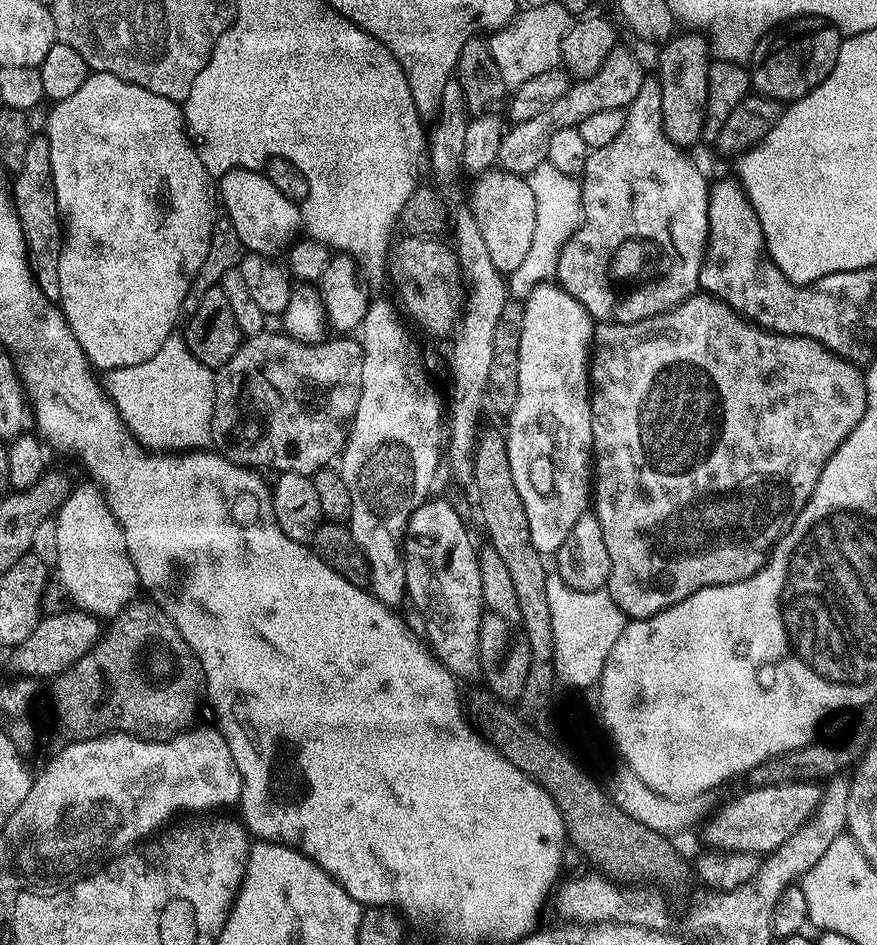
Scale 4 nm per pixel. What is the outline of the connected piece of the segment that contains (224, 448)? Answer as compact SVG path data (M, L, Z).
M265 330L247 337L214 376L211 447L224 459L241 464L243 468L273 468L276 474L293 472L311 476L318 469L329 467L344 450L344 441L362 394L364 351L360 341L336 339L340 340L328 338L319 344L306 344L280 330Z

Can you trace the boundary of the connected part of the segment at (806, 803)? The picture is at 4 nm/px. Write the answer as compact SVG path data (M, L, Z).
M815 783L779 784L769 788L753 787L725 808L711 813L712 821L704 828L704 840L709 849L730 852L755 852L782 846L812 817L820 802L821 789Z

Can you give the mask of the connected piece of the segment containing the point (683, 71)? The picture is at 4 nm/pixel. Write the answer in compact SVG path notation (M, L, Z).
M699 34L673 35L659 49L660 84L662 94L660 117L664 137L681 150L688 150L691 144L701 142L704 135L704 111L707 108L707 78L710 63L710 49L707 40Z

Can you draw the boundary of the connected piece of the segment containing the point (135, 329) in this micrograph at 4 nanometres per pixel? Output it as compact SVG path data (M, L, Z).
M92 72L78 86L70 98L57 100L51 105L52 113L46 116L46 135L50 142L50 166L54 174L54 190L58 198L58 210L62 221L64 245L58 258L58 282L55 291L58 296L58 307L64 313L68 329L78 338L78 346L86 354L93 369L107 370L138 366L138 362L146 362L146 358L154 358L158 354L158 346L166 342L168 336L177 331L176 319L182 316L184 299L192 285L196 272L206 262L206 250L210 250L210 234L212 233L212 200L214 204L214 188L210 183L208 171L202 166L202 158L198 158L184 123L184 110L177 101L162 98L158 94L150 94L150 90L142 90L142 86L134 86L122 78L109 72Z

